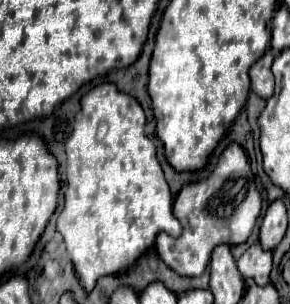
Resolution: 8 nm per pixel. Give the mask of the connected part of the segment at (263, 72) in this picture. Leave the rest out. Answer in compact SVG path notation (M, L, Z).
M269 49L253 67L251 67L251 91L255 91L259 97L269 99L273 95L273 75L271 75L271 63L273 63L273 51Z

